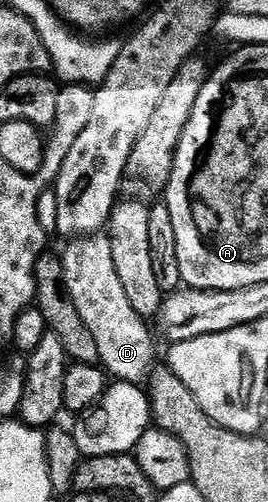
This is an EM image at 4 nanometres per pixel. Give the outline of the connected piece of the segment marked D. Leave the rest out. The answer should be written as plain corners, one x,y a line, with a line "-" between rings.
90,235
87,237
74,237
66,245
69,245
69,246
66,247
65,253
62,252
60,254
60,259
61,259
61,262
63,263
63,279
65,280
65,290
69,292
69,298
71,299
71,303
75,303
75,311
79,311
79,316
83,318
83,323
87,323
87,331
91,331
91,335
95,339
95,344
97,344
99,346
99,355
101,356
101,360
100,360
99,364
100,364
101,368
105,370
106,374
108,374
108,376
110,378
112,378
113,381
126,381
127,383
129,383
131,385
141,385
142,383
148,382
149,375
150,375
150,373
153,372
153,370
155,368
155,362
153,362
153,337
154,337
154,334
151,332
151,329
150,329
151,334
149,334
149,329
147,326
145,326
145,325
148,325
146,318
140,317
139,314
137,314
137,312
135,311
135,307
131,307
131,303
127,303
127,295
123,291
123,283
120,282
119,275
115,271
115,259
112,258
112,256
111,256
111,243
109,242
108,236

